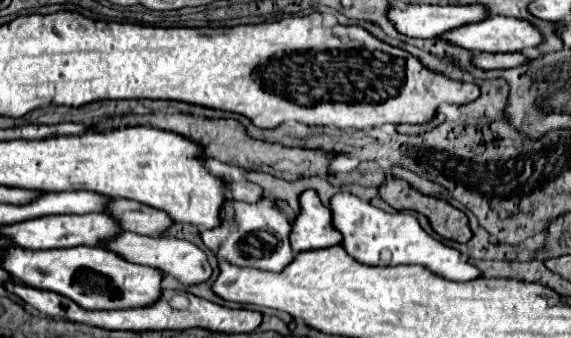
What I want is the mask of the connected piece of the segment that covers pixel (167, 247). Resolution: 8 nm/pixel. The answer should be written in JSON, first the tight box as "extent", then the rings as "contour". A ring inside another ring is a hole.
{"extent":[107,232,213,286],"contour":[[[123,232],[107,248],[113,250],[113,252],[117,252],[119,256],[123,256],[129,262],[145,264],[145,266],[153,266],[153,268],[161,268],[161,272],[171,274],[181,286],[203,284],[213,274],[213,270],[211,270],[211,266],[209,266],[207,256],[205,256],[203,250],[199,250],[195,244],[191,244],[187,240],[179,240],[179,238],[171,238],[171,236],[151,238],[151,236],[141,236],[141,234],[133,234],[133,232]]]}

